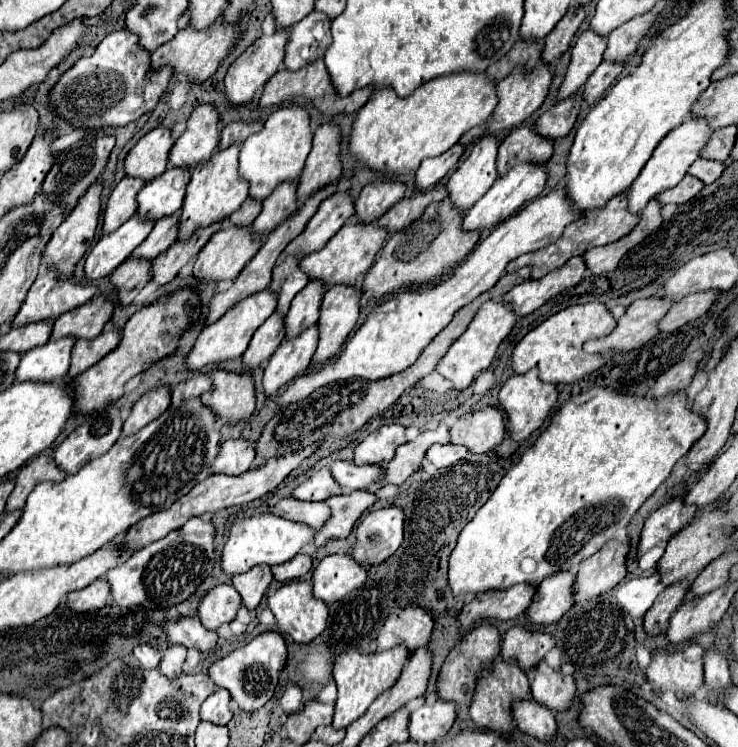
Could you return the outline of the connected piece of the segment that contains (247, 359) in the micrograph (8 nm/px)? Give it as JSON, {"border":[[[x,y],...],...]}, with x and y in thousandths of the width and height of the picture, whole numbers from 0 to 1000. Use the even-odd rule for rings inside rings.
{"border":[[[371,416],[360,427],[360,432],[355,432],[352,440],[347,440],[347,446],[339,456],[339,465],[328,475],[331,491],[333,494],[352,491],[358,483],[366,481],[366,475],[374,470],[374,465],[382,459],[382,454],[385,454],[385,422]]]}

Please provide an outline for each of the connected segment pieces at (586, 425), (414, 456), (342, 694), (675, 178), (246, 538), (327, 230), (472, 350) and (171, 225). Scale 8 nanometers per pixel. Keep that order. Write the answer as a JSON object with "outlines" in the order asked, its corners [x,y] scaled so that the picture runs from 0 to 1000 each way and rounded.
{"outlines":[[[[805,518],[794,526],[786,526],[786,529],[775,531],[772,537],[767,537],[767,542],[762,542],[753,550],[753,556],[745,561],[745,569],[732,580],[726,593],[718,601],[713,601],[713,606],[705,612],[705,617],[680,639],[680,644],[678,644],[675,655],[669,657],[669,663],[664,663],[664,668],[650,679],[645,692],[626,708],[626,714],[621,719],[621,730],[615,732],[615,738],[610,743],[607,775],[610,775],[612,794],[615,797],[631,797],[631,794],[650,797],[661,788],[688,788],[688,786],[694,786],[699,780],[710,780],[710,778],[729,783],[748,767],[780,764],[789,748],[805,743],[821,724],[827,724],[837,714],[837,708],[846,708],[854,700],[856,689],[867,681],[867,676],[908,636],[916,617],[921,612],[927,612],[932,606],[932,601],[938,598],[938,593],[946,590],[954,580],[957,580],[957,561],[949,553],[938,550],[935,534],[927,523],[902,526],[900,531],[886,534],[886,531],[864,531],[864,529],[851,529],[851,526],[843,526],[843,523],[829,523],[827,518]]],[[[596,566],[588,577],[569,580],[561,590],[553,590],[537,601],[534,614],[520,625],[520,636],[515,639],[515,647],[504,647],[496,657],[509,660],[520,649],[542,649],[547,641],[553,641],[561,631],[569,628],[569,620],[577,609],[577,601],[588,593],[610,593],[610,580],[602,566]]],[[[537,863],[518,874],[491,874],[485,869],[466,869],[455,877],[453,885],[453,912],[458,917],[458,936],[450,971],[455,976],[472,973],[477,965],[491,960],[501,941],[523,922],[528,922],[545,901],[547,888],[553,885],[553,869],[547,863]]],[[[940,157],[932,159],[930,165],[924,165],[921,170],[911,173],[908,181],[902,181],[900,189],[892,191],[883,210],[873,221],[873,229],[867,229],[867,234],[862,237],[856,250],[851,253],[851,280],[854,280],[854,285],[867,285],[883,264],[889,264],[892,258],[897,258],[902,253],[916,250],[927,240],[927,234],[932,232],[935,218],[943,210],[949,210],[946,205],[957,194],[957,189],[962,186],[962,178],[965,175],[959,173],[959,165],[954,159],[940,159]]],[[[352,687],[336,695],[322,695],[309,705],[309,722],[301,735],[301,764],[306,770],[320,770],[320,767],[333,767],[344,756],[377,756],[393,751],[398,743],[409,738],[415,727],[425,722],[425,714],[420,705],[409,700],[396,700],[390,695],[374,692],[369,687]]],[[[455,258],[447,261],[428,282],[417,304],[409,315],[404,315],[382,339],[388,341],[417,341],[423,336],[436,333],[450,315],[463,307],[463,301],[480,288],[480,264],[472,258]]],[[[659,403],[659,406],[648,414],[645,424],[637,430],[637,435],[634,435],[634,440],[629,443],[629,448],[623,448],[623,454],[618,454],[618,459],[612,459],[612,465],[607,467],[607,473],[604,473],[604,475],[599,478],[599,483],[591,489],[591,497],[593,497],[602,507],[612,510],[612,515],[615,515],[618,523],[629,523],[629,521],[642,510],[642,505],[645,505],[650,497],[656,497],[656,494],[664,491],[664,486],[669,483],[669,475],[672,475],[675,462],[678,462],[678,459],[683,456],[683,451],[694,443],[696,432],[699,432],[699,422],[696,422],[696,416],[691,416],[691,414],[683,408],[683,403]]],[[[238,285],[220,290],[211,296],[211,304],[198,317],[198,323],[182,333],[182,347],[211,347],[222,333],[228,333],[238,323]]]]}

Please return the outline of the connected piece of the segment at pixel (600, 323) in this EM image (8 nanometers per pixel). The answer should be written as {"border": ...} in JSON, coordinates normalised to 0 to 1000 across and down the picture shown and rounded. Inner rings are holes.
{"border":[[[810,403],[762,414],[753,422],[748,422],[745,427],[740,427],[734,435],[721,440],[715,448],[707,451],[707,456],[696,465],[696,473],[694,473],[694,494],[696,494],[696,499],[713,499],[726,491],[732,497],[732,507],[737,513],[783,510],[791,502],[810,494],[813,489],[818,489],[821,481],[827,478],[827,475],[791,473],[789,470],[791,456],[821,451],[832,438],[835,438],[835,427]]]}

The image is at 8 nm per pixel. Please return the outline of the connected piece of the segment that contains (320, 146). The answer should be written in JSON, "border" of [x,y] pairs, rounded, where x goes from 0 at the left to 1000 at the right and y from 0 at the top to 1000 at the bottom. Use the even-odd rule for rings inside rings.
{"border":[[[436,165],[425,178],[425,194],[415,213],[415,224],[407,234],[404,266],[420,264],[434,250],[461,240],[463,216],[461,216],[461,170],[450,165]]]}

